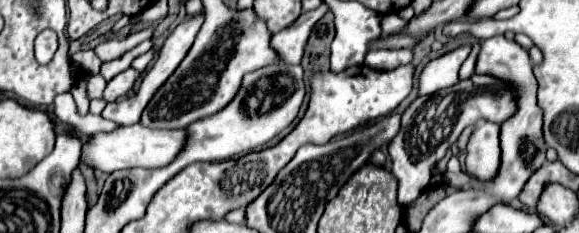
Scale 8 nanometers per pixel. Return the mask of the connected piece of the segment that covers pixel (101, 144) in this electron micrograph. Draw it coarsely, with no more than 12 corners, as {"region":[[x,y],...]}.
{"region":[[119,126],[81,138],[91,170],[161,168],[185,146],[183,130]]}

